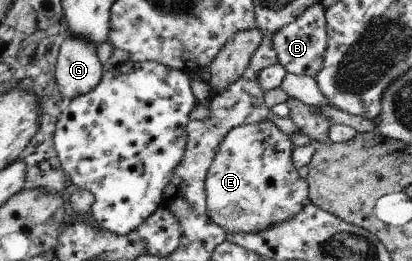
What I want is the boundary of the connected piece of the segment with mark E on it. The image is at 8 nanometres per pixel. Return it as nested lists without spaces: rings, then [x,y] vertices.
[[[268,117],[257,124],[239,125],[229,130],[217,145],[205,173],[205,212],[209,220],[226,233],[263,232],[273,224],[289,220],[309,204],[306,180],[299,177],[291,162],[292,147],[289,135],[283,134]]]

